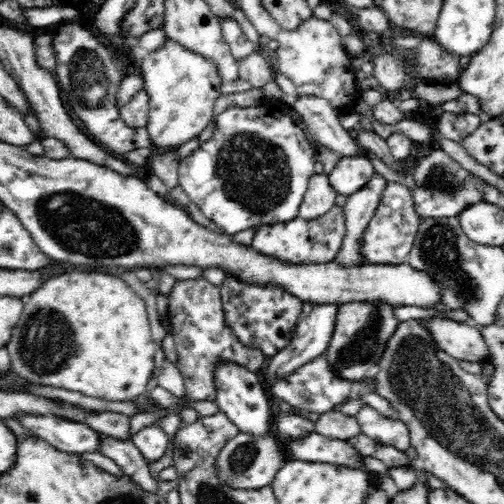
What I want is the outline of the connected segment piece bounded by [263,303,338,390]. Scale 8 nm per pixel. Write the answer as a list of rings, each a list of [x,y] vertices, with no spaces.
[[[303,303],[303,311],[300,313],[291,343],[287,348],[270,357],[268,369],[264,375],[263,386],[269,390],[269,384],[276,379],[292,374],[300,365],[310,362],[312,359],[324,355],[327,352],[332,334],[338,307],[334,304]]]

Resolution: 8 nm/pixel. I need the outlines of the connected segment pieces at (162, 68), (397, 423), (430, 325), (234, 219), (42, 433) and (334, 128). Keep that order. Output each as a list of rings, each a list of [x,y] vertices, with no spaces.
[[[167,38],[167,40],[164,40],[164,46],[160,46],[154,52],[148,53],[136,63],[135,68],[141,73],[143,78],[142,88],[149,96],[149,111],[145,127],[153,149],[177,149],[182,144],[190,142],[192,138],[199,136],[202,130],[208,126],[208,122],[212,120],[214,102],[222,94],[219,90],[223,82],[216,65],[201,54],[196,54],[171,38]]]
[[[369,405],[362,407],[355,417],[362,432],[371,439],[392,445],[402,452],[412,446],[410,431],[401,420],[386,417]]]
[[[431,317],[423,324],[440,351],[453,359],[482,362],[490,357],[481,329],[444,317]]]
[[[267,101],[260,108],[229,107],[217,116],[211,139],[179,164],[179,185],[204,216],[220,227],[226,235],[238,234],[249,228],[288,223],[299,217],[308,180],[315,174],[316,151],[289,112],[276,109]]]
[[[22,414],[18,418],[14,419],[19,420],[24,428],[31,430],[34,435],[38,435],[42,440],[50,443],[52,446],[55,446],[59,451],[64,451],[67,453],[73,454],[86,454],[86,452],[98,452],[100,448],[100,437],[98,437],[98,431],[95,431],[93,428],[90,428],[87,424],[82,422],[72,422],[59,416],[32,416],[31,414]]]
[[[298,95],[292,106],[312,134],[318,147],[330,148],[342,157],[362,155],[354,133],[346,131],[338,121],[339,111],[335,110],[329,100],[319,96]]]

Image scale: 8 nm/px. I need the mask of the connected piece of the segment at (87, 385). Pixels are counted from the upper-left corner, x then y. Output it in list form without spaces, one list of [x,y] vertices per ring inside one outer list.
[[[75,270],[70,273],[47,278],[38,290],[23,297],[22,301],[24,303],[22,314],[19,321],[13,326],[12,338],[10,338],[10,342],[6,346],[10,354],[11,370],[18,374],[18,376],[34,384],[66,388],[66,390],[82,392],[86,396],[96,396],[96,398],[116,400],[116,402],[132,401],[150,389],[149,382],[155,369],[156,344],[152,339],[150,319],[144,299],[138,296],[138,293],[130,288],[126,281],[115,275]]]

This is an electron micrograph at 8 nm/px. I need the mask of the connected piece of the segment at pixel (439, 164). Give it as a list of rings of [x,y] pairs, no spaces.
[[[435,146],[432,152],[422,157],[415,166],[412,174],[415,179],[415,187],[411,189],[416,213],[422,220],[435,217],[458,217],[464,208],[483,200],[483,192],[475,185],[475,176],[452,159],[439,146]]]

